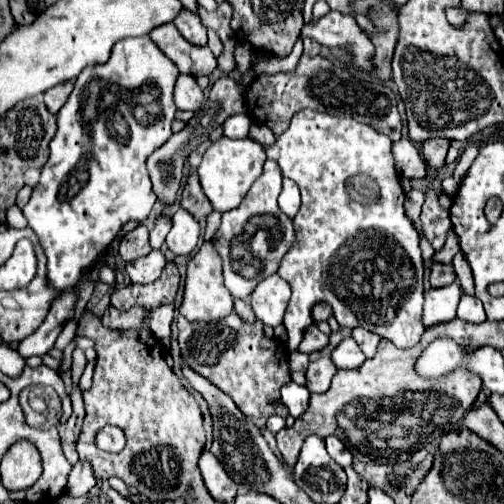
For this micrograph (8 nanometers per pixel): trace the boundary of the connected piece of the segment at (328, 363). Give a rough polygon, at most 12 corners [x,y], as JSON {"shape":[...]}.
{"shape":[[329,357],[309,363],[307,389],[325,393],[337,367]]}

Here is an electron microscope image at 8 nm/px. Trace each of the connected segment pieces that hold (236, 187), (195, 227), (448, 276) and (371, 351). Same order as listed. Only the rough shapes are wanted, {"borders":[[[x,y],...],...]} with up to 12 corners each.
{"borders":[[[221,137],[197,173],[219,213],[235,209],[261,175],[263,147]],[[185,209],[171,221],[165,239],[175,255],[189,255],[195,249],[199,223]],[[431,265],[431,287],[445,287],[455,281],[451,265]],[[356,327],[351,336],[361,351],[372,358],[381,339]]]}

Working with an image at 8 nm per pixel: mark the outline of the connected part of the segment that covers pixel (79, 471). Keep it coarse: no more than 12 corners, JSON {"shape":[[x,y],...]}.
{"shape":[[77,461],[69,473],[67,495],[87,495],[97,485],[89,461]]}

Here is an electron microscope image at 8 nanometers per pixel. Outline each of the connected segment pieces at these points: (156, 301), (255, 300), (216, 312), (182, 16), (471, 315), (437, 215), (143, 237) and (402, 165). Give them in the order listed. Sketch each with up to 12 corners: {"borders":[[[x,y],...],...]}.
{"borders":[[[175,263],[149,285],[115,289],[113,303],[145,309],[173,303],[179,285]],[[271,275],[255,287],[251,307],[269,327],[283,323],[289,283]],[[205,241],[187,265],[179,313],[217,321],[233,311],[221,257]],[[183,9],[173,23],[191,45],[207,45],[199,15]],[[463,293],[457,317],[483,323],[485,311],[477,297]],[[426,192],[420,215],[427,241],[439,251],[453,228],[449,209]],[[145,225],[121,241],[119,255],[127,263],[151,253]],[[411,139],[393,143],[401,177],[423,179],[427,167]]]}

